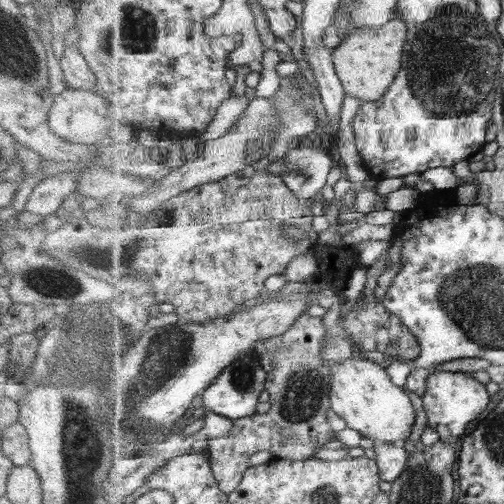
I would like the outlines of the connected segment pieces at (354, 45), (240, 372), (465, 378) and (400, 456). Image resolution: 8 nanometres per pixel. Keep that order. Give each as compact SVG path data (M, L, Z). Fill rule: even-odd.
M397 14L389 24L380 28L358 28L346 37L334 52L334 64L350 96L361 102L374 102L384 98L401 74L406 46L409 43L408 22Z
M250 351L245 357L233 362L224 372L207 388L203 397L204 410L214 411L222 416L238 420L258 414L260 396L267 390L269 372L261 363L255 351Z
M434 371L428 379L427 395L423 400L429 419L428 427L433 427L440 434L440 439L462 448L468 424L472 424L490 406L492 394L488 392L486 383L476 380L470 373Z
M382 444L377 445L375 449L384 481L393 483L404 475L406 468L410 468L412 453L408 452L403 444Z

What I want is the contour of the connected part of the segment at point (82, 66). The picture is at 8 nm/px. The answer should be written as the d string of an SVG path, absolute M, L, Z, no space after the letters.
M76 43L71 46L64 46L63 56L59 61L61 70L64 72L63 80L68 89L92 90L95 87L97 80L80 55Z

